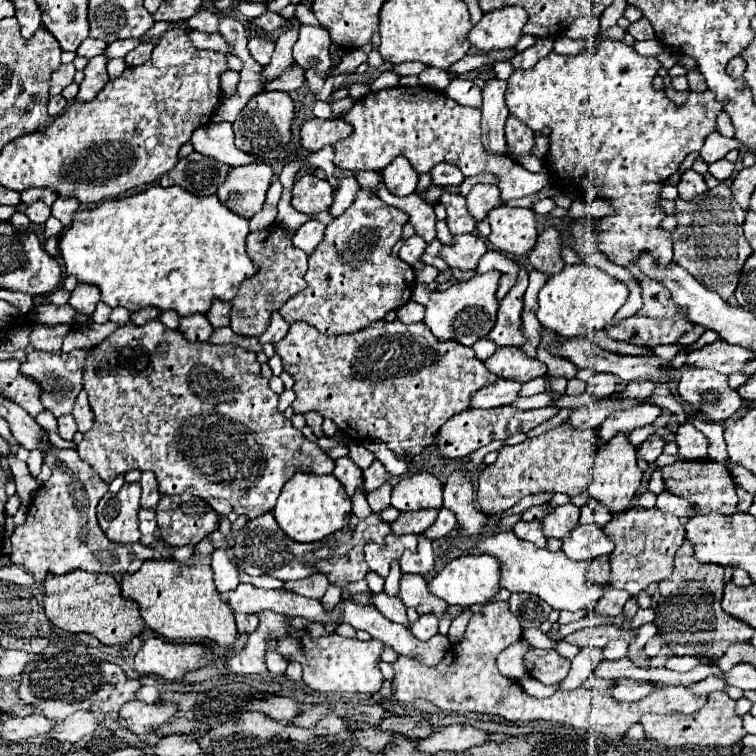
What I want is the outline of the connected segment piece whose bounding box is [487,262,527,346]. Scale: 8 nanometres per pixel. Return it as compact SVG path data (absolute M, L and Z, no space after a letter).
M517 262L517 266L517 280L513 288L507 292L507 296L499 302L497 322L493 330L487 334L487 338L493 340L497 346L523 346L523 342L527 342L527 336L521 328L523 294L527 290L527 268L521 262Z

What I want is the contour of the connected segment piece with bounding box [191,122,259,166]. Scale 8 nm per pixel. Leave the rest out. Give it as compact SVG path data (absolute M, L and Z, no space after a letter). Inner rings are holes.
M219 122L219 124L207 124L195 130L191 136L191 144L199 154L211 156L223 164L229 166L245 166L245 164L257 164L259 158L255 154L247 154L239 150L233 142L233 130L231 122Z

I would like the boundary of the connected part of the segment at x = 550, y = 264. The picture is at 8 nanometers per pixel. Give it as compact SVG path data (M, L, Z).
M547 226L543 234L539 234L535 248L529 254L529 262L533 268L543 270L553 276L563 270L565 262L561 258L561 232L555 226Z

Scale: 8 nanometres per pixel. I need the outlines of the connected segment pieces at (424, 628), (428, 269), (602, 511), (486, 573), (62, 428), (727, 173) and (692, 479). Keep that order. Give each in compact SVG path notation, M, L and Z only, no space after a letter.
M433 612L429 614L423 614L413 626L411 626L411 632L415 638L419 640L429 640L431 636L437 634L437 616Z
M423 264L423 268L417 272L417 284L429 284L435 280L435 276L439 274L439 270L435 266Z
M597 504L597 506L595 506L595 522L597 522L599 526L605 526L611 518L613 518L613 512L611 512L605 504Z
M467 554L459 556L451 562L445 564L445 568L429 580L429 590L443 598L447 604L459 604L459 606L473 606L473 604L483 604L493 598L499 590L499 562L487 554Z
M73 414L61 416L61 418L59 418L59 436L61 436L63 440L73 440L75 432L77 432L77 426L75 426Z
M725 158L709 164L709 174L713 174L717 180L727 180L727 178L731 178L733 170L735 170L735 166L733 166L729 160L725 160Z
M679 460L663 468L665 488L671 494L677 494L699 508L701 514L705 512L721 512L721 514L735 514L737 510L737 490L733 476L725 464L715 460Z

